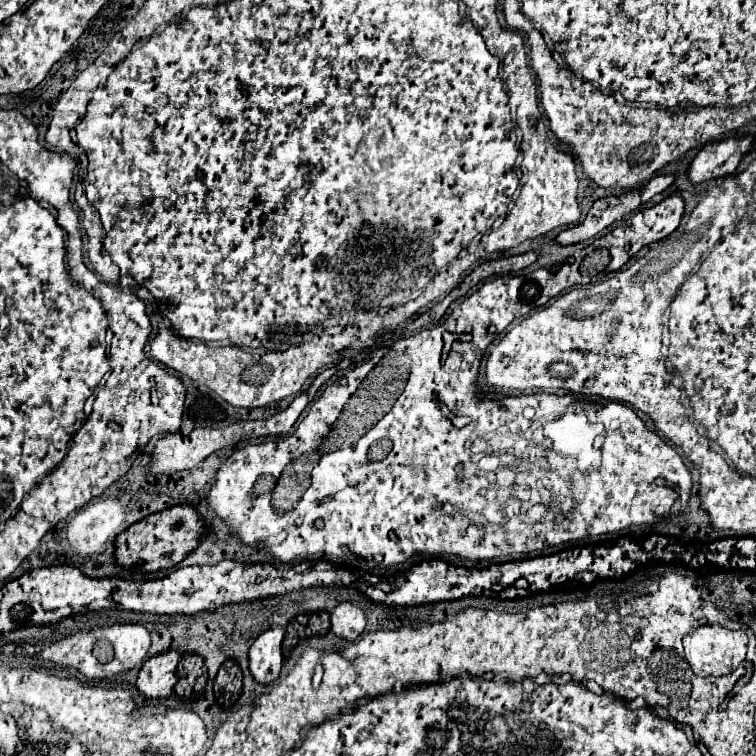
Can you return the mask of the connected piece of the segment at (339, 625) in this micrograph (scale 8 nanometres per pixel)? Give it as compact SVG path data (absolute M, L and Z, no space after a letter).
M341 603L335 607L331 613L331 631L345 639L345 641L355 641L365 629L365 615L359 607L351 603Z

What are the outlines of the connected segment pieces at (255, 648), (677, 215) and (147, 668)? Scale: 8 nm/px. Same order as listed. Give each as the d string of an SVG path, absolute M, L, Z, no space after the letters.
M269 629L261 633L249 651L249 669L259 685L269 685L279 679L283 667L283 629Z
M671 195L665 201L661 201L659 205L661 205L661 211L655 211L651 207L649 209L643 209L643 211L635 213L629 221L625 221L623 225L615 227L611 233L607 233L607 235L601 237L603 247L605 249L611 249L611 263L605 269L607 273L621 269L641 247L645 247L645 245L649 245L653 241L659 241L659 239L667 237L669 233L673 233L677 229L679 221L681 221L681 215L683 215L683 207L685 207L683 199L679 195Z
M169 651L161 653L157 657L151 657L143 663L139 677L137 677L137 689L147 699L167 699L173 693L173 687L177 683L175 667L179 663L179 653Z

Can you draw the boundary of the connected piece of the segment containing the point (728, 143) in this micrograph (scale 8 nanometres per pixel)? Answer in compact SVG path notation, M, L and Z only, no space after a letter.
M745 137L745 139L723 139L705 145L695 155L687 169L689 181L693 185L699 185L703 181L731 175L737 169L741 157L751 149L751 143L753 139Z

